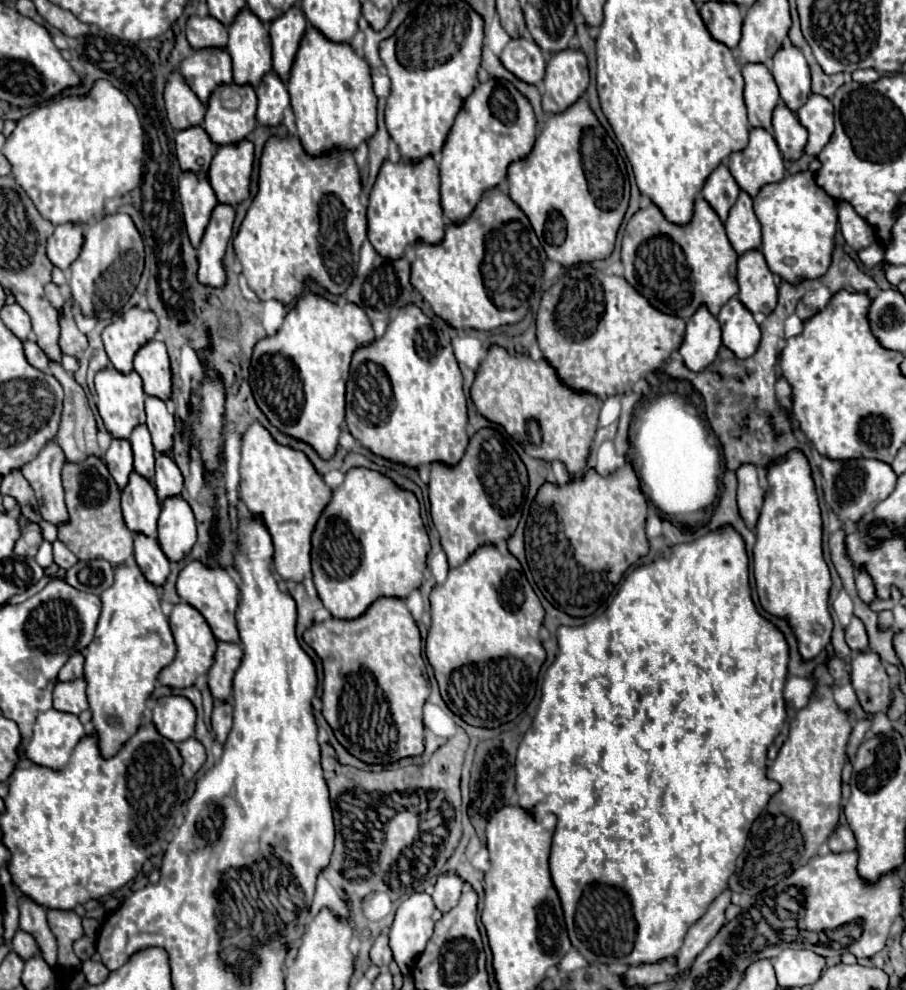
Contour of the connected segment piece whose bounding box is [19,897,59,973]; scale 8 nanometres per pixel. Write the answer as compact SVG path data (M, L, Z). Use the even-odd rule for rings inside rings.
M19 897L19 929L25 929L25 933L33 933L33 939L39 945L41 955L45 957L45 963L51 967L53 973L57 973L57 941L53 941L53 933L49 929L49 923L45 921L45 909L37 903L33 903L27 897Z

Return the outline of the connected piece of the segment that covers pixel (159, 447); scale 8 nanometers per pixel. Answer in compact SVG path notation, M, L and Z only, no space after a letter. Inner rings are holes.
M157 397L145 399L145 411L147 411L147 429L153 439L153 447L157 453L169 455L173 449L173 435L175 435L175 417L169 413L167 403Z

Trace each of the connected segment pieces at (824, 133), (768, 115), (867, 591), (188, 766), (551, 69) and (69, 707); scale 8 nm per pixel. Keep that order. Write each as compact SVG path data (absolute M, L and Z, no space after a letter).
M809 95L807 103L797 111L801 125L809 133L805 153L815 157L833 135L833 105L821 95Z
M743 65L743 79L745 79L745 105L749 113L749 125L771 129L773 109L779 105L781 97L773 75L765 65Z
M857 567L857 569L855 569L855 583L857 583L859 597L861 597L867 605L871 605L871 603L877 599L877 591L875 591L873 579L869 577L869 573L867 573L865 567Z
M195 737L179 743L177 749L179 749L181 757L183 757L183 765L181 765L183 777L185 777L187 781L191 781L193 775L195 775L195 773L203 767L203 763L205 763L205 749L203 749L203 745L201 745Z
M565 49L549 57L543 79L543 111L547 115L563 113L589 87L587 59L581 51Z
M85 679L55 685L53 709L79 715L87 707L89 707L89 703L87 703L87 695L85 695Z

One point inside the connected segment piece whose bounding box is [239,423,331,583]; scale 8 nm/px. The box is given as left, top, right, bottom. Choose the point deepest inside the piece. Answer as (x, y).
(278, 485)

